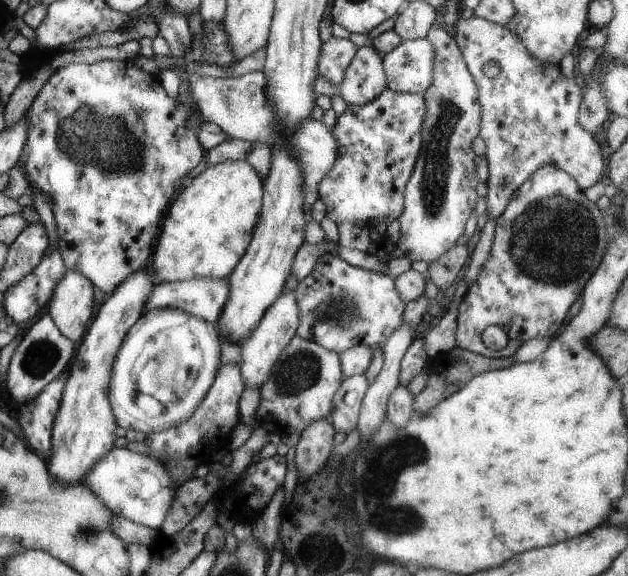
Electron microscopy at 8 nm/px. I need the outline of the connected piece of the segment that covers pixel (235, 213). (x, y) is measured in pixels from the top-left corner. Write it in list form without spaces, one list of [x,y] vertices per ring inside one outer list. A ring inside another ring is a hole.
[[[246,159],[213,164],[194,177],[193,181],[184,184],[182,193],[169,205],[150,260],[149,267],[156,281],[227,278],[251,243],[263,207],[263,191],[264,179]]]

